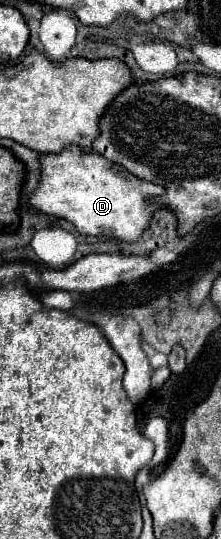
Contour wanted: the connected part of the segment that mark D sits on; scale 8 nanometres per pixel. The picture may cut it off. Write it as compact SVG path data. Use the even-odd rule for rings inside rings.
M69 146L59 154L43 156L43 176L39 190L31 196L31 206L43 214L69 220L79 234L109 236L121 242L135 242L153 220L151 194L163 194L165 188L129 174L101 154L83 154Z

